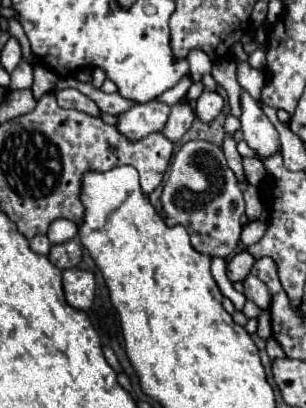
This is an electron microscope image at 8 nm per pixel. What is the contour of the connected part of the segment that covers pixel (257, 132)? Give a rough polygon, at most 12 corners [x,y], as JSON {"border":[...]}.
{"border":[[241,93],[241,131],[265,159],[281,151],[279,133],[249,93]]}

